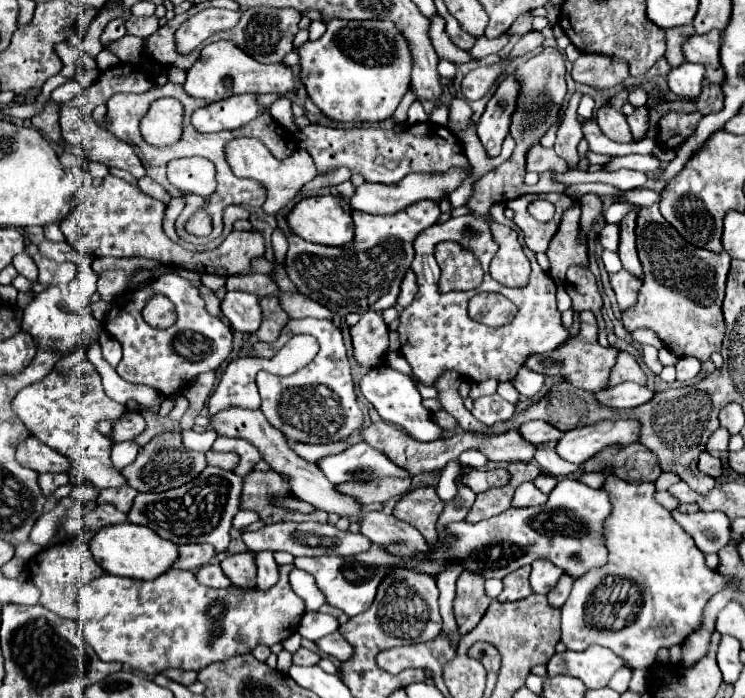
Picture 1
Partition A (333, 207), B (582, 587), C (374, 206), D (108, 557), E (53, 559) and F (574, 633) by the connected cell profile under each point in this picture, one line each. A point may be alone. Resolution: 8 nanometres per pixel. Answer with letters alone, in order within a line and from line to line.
A
B F
C
D
E

